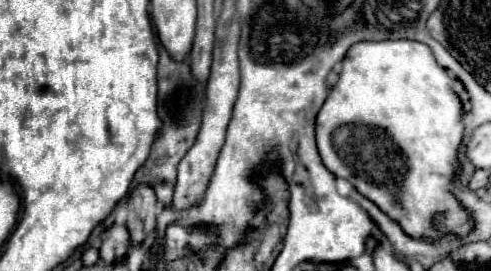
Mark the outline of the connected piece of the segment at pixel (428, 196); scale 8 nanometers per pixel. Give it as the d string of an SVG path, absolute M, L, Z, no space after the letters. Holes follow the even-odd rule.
M413 40L357 42L347 52L339 82L329 92L316 118L317 148L323 164L333 174L349 180L365 198L397 222L407 236L427 242L435 242L445 234L463 238L473 230L473 218L453 194L453 178L461 168L457 156L465 134L461 116L463 106L451 88L451 76L435 62L427 44ZM391 140L405 160L391 160Z

